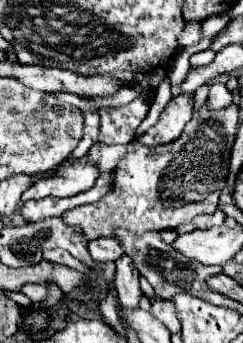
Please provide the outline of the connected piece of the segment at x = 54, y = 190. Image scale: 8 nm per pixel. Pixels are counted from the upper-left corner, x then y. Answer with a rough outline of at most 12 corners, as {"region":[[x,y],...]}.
{"region":[[65,161],[51,179],[23,193],[23,203],[73,197],[91,189],[97,167]]}

